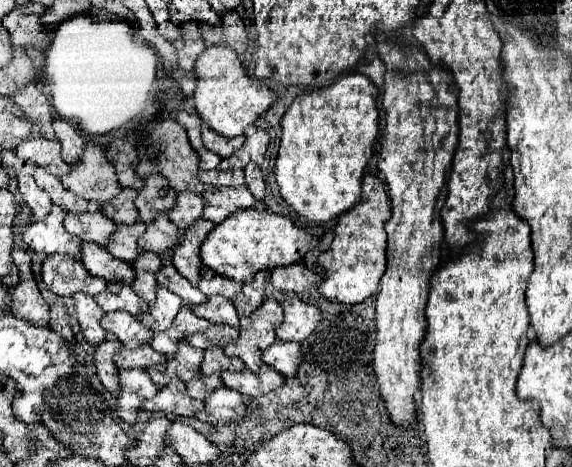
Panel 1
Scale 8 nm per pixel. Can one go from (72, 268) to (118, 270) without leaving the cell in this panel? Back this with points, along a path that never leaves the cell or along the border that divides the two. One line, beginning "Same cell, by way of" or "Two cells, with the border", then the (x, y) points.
Two cells, with the border (79, 258), (79, 260), (82, 260), (82, 265), (84, 265), (84, 267), (88, 270), (88, 273), (91, 273), (94, 277), (100, 277)

